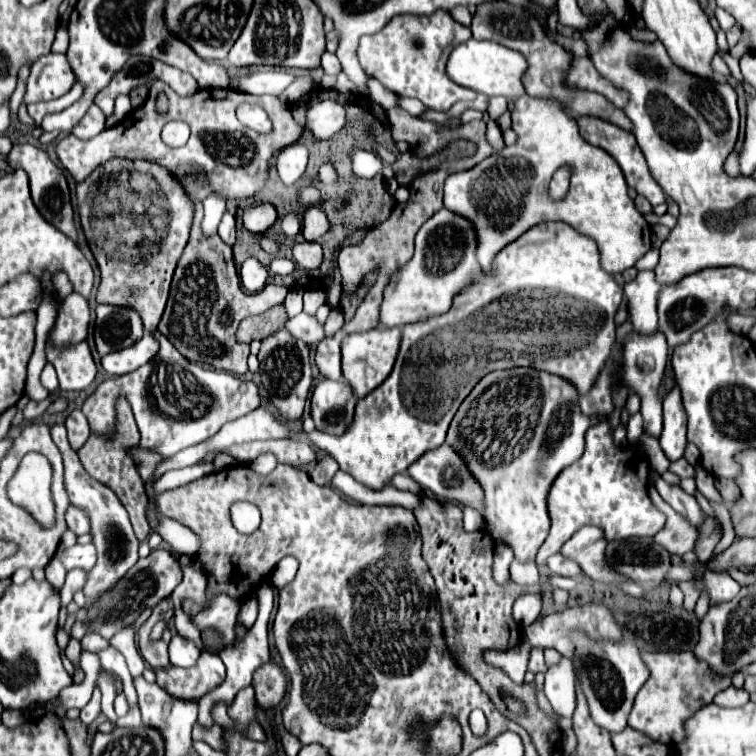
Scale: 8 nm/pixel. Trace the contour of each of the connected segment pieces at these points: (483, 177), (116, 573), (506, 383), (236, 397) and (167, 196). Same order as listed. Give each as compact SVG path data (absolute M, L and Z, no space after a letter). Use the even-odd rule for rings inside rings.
M523 94L515 102L515 112L513 112L513 130L517 132L517 144L507 146L501 150L501 154L491 154L477 166L465 172L451 174L445 180L445 206L457 214L463 214L469 218L475 228L477 228L477 260L483 266L487 274L493 274L493 258L513 240L517 240L521 234L525 234L529 228L549 222L549 220L559 220L571 224L577 232L591 236L601 252L601 264L607 272L617 274L623 272L639 258L645 256L645 252L651 248L651 228L641 216L641 212L635 208L633 200L627 194L627 182L623 178L623 172L619 164L603 150L597 146L591 146L585 142L579 134L577 122L565 112L563 104L553 98L535 98L529 94ZM569 166L571 168L571 188L569 194L565 196L563 202L551 202L547 198L547 186L555 170Z
M63 424L53 426L51 428L51 436L53 436L53 442L59 446L59 450L63 454L63 462L65 462L65 486L67 486L71 504L87 510L87 514L91 518L91 536L93 536L93 544L97 548L97 564L89 570L89 580L87 580L83 592L85 592L85 598L89 602L97 602L137 562L139 540L135 538L133 528L131 528L131 522L129 522L129 516L127 516L123 504L113 494L113 490L107 488L105 484L101 484L99 480L91 478L87 474L87 470L83 468L77 452L71 448L71 444L67 440L65 426Z
M533 368L497 370L479 380L473 392L459 406L449 426L447 442L465 458L469 470L485 490L489 526L493 526L495 534L505 538L521 560L533 558L547 538L551 526L547 512L549 488L565 466L581 458L585 432L589 426L599 422L599 418L591 420L579 412L577 396L577 390L567 380L547 372L537 372Z
M155 332L155 338L159 340L161 350L149 364L137 368L131 374L105 380L85 400L83 414L87 416L91 424L91 432L101 432L101 434L113 432L113 426L115 426L113 406L115 406L117 396L125 394L133 408L133 414L135 414L135 420L141 432L139 446L147 450L155 450L163 458L169 458L183 448L195 446L211 438L213 434L217 434L217 430L225 422L237 420L261 406L259 388L253 380L185 362L185 358L177 352L177 348L165 336ZM171 368L177 368L177 370L171 372ZM151 376L153 376L153 394L151 394Z
M113 158L97 166L97 170L89 174L89 178L77 184L77 204L87 244L101 272L101 282L95 296L97 304L125 306L137 310L141 314L145 330L153 334L165 310L173 270L189 238L195 202L189 198L189 194L185 194L185 188L177 180L177 176L171 176L171 170L165 170L155 162Z

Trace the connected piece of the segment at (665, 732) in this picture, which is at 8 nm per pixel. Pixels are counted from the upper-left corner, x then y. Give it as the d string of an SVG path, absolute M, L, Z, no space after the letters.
M692 651L642 652L641 657L649 666L651 676L635 698L629 726L653 741L677 745L683 740L683 722L701 706L711 704L717 692L731 686L731 678L715 676L703 662L693 656Z

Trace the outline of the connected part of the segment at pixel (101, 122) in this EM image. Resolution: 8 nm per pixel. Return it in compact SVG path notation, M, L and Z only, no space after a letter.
M93 104L89 108L89 112L83 116L83 120L75 126L73 134L83 138L83 140L87 140L87 138L97 136L103 128L105 128L105 114L101 114L101 108Z

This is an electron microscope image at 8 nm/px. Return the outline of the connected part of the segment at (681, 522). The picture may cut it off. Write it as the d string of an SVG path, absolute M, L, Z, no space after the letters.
M649 488L649 494L653 498L653 504L667 516L663 530L655 536L655 540L661 546L665 546L665 550L669 550L677 556L683 556L685 552L695 550L699 532L689 522L685 522L685 518L681 514L677 514L667 502L663 502L663 498L657 494L655 488Z

